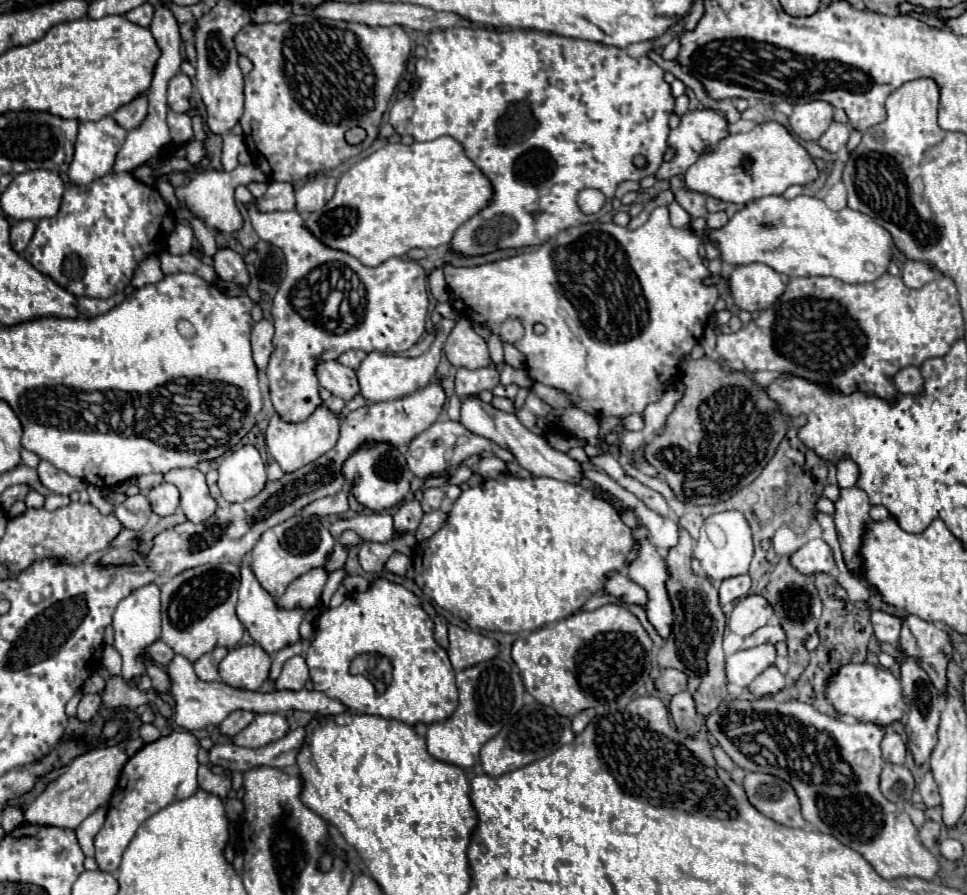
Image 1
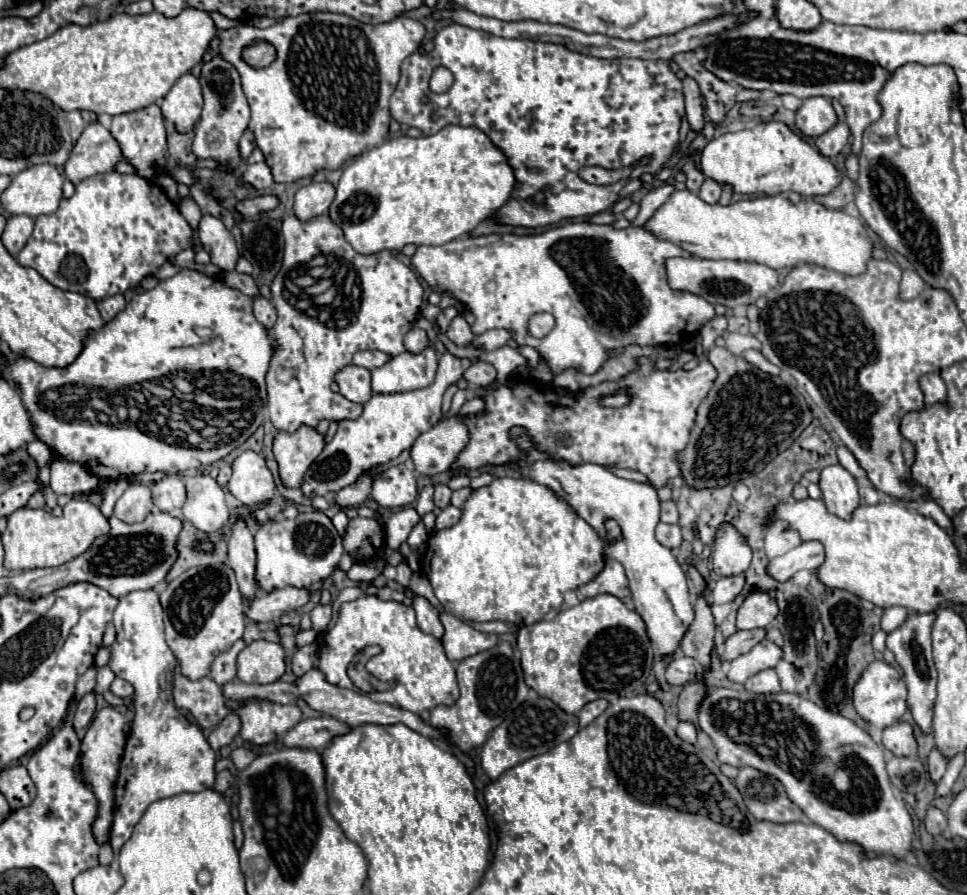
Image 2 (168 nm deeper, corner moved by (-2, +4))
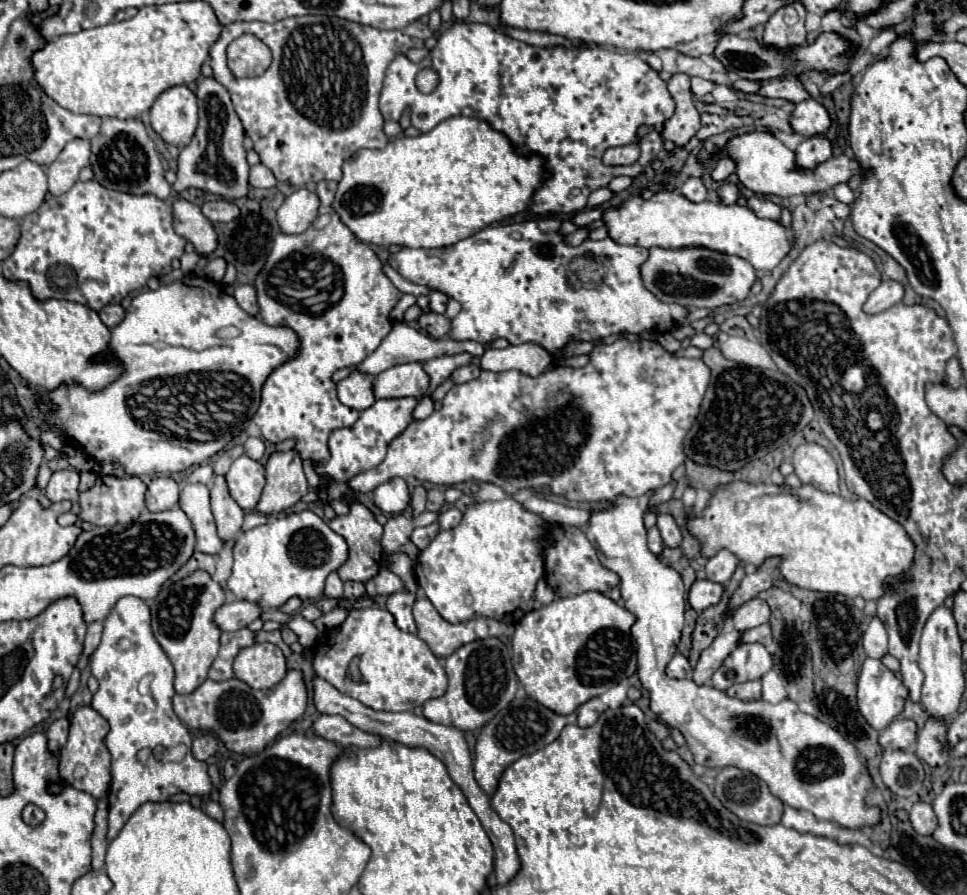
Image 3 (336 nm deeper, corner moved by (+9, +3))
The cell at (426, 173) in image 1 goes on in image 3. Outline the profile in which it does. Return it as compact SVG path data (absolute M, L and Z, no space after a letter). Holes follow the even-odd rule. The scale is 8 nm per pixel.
M450 117L442 123L438 123L432 131L422 133L418 137L400 137L394 141L388 141L384 149L360 149L358 153L354 153L342 167L342 179L338 181L338 189L332 201L332 209L334 213L344 221L344 225L354 233L354 237L358 241L364 241L368 245L400 245L400 247L424 247L424 249L434 249L434 247L446 247L452 245L460 239L470 237L472 233L480 231L482 227L502 221L504 217L510 217L514 213L520 213L528 207L532 193L536 191L536 187L542 185L542 179L546 177L544 173L544 165L542 159L538 155L532 157L520 157L514 153L510 141L506 139L506 135L494 131L488 123L480 121L480 119L472 119L472 117Z

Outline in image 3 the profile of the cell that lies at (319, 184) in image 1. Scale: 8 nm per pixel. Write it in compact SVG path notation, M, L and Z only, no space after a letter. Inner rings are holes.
M296 189L278 209L278 225L284 233L302 233L318 217L320 199L308 189Z

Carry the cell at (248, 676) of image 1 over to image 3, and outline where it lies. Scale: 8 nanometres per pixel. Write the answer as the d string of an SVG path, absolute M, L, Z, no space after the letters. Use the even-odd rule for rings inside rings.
M272 643L244 647L234 659L234 677L252 689L270 689L286 675L286 659Z

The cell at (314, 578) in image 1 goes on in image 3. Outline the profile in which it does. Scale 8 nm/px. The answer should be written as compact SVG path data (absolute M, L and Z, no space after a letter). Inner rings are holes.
M238 599L238 601L222 605L216 611L214 621L218 623L218 627L222 631L238 631L238 629L248 627L262 613L264 613L264 609L260 609L260 605L256 605L254 601L240 601Z

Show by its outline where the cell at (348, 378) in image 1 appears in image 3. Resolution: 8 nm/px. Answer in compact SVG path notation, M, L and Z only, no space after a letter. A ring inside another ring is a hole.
M360 371L350 373L346 379L342 379L336 385L338 399L356 411L368 409L376 401L372 395L372 381L374 377L368 373L360 373Z

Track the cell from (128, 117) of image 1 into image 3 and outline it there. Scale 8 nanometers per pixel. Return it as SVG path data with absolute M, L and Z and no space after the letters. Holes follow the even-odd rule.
M106 117L102 119L100 133L92 137L92 171L98 183L102 183L108 189L124 191L132 195L144 195L152 193L160 199L168 199L172 193L172 187L164 179L164 169L158 157L158 151L154 147L154 141L150 139L144 123L140 119L114 119Z

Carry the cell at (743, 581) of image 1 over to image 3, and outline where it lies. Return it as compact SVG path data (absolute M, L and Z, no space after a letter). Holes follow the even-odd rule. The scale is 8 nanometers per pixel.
M694 581L690 587L690 605L696 611L704 611L710 605L716 605L724 593L724 587L714 581Z

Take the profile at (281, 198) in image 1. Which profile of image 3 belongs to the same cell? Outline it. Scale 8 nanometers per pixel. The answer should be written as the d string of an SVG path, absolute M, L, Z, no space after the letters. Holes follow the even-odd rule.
M218 199L218 201L206 201L202 205L202 213L212 221L234 221L240 213L240 209L232 203L232 201L226 201L226 199Z

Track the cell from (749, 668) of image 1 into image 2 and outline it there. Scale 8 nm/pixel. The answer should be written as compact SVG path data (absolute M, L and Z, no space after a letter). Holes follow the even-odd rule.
M763 640L757 646L753 646L747 654L743 654L731 662L727 678L731 682L743 684L747 678L755 676L757 672L767 670L767 668L775 668L777 662L781 660L781 656L783 656L783 652L777 644Z

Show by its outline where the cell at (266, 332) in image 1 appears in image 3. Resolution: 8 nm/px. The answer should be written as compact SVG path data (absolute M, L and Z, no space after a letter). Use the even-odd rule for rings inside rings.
M236 285L234 289L234 297L238 301L238 305L252 317L258 315L260 307L258 307L258 299L256 299L256 289L252 285Z

